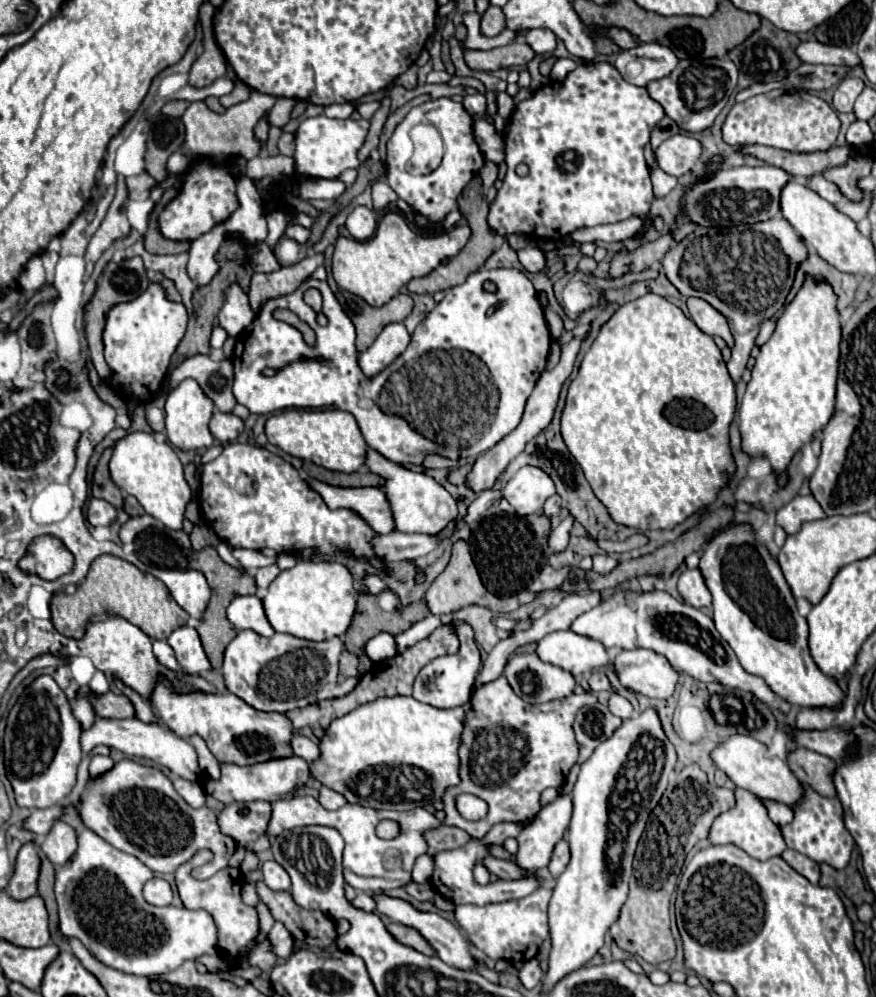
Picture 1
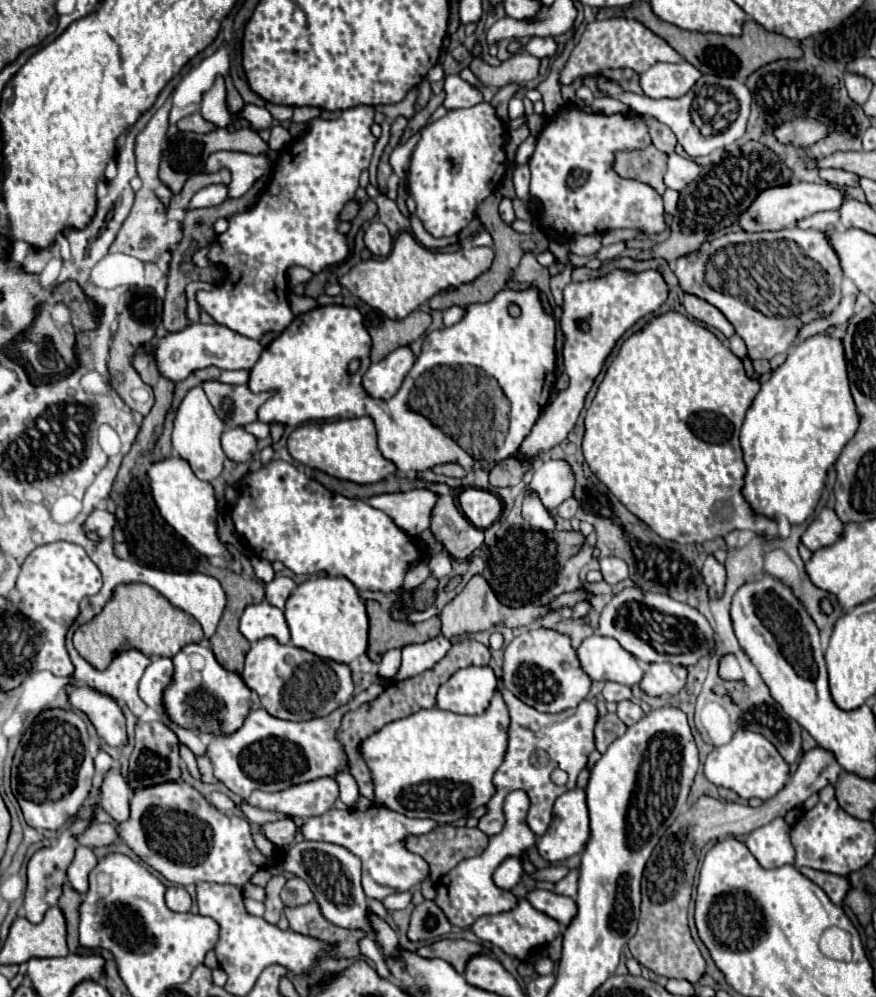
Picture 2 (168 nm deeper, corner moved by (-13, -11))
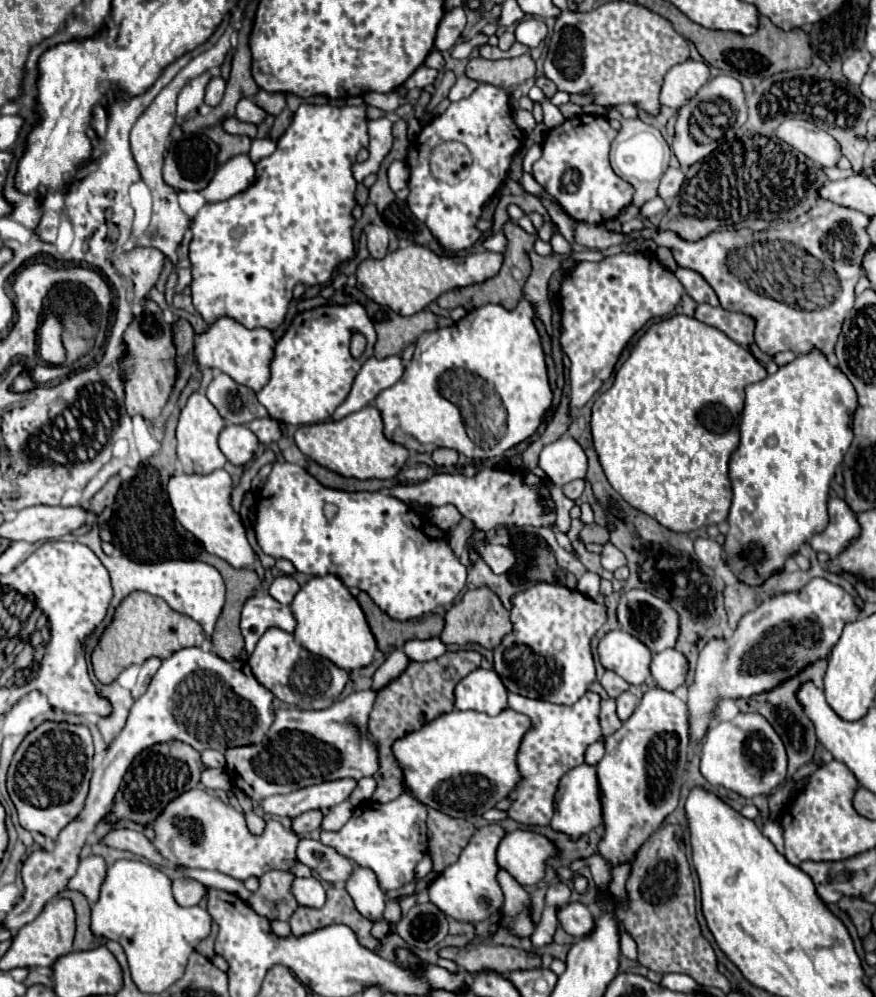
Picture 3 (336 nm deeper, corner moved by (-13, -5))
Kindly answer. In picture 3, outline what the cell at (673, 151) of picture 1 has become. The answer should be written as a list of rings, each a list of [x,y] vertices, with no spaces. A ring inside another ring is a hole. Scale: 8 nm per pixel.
[[[669,167],[669,169],[665,171],[661,183],[659,183],[659,189],[657,189],[659,197],[661,197],[663,201],[671,201],[671,199],[677,195],[677,189],[681,189],[683,179],[685,179],[685,177],[683,177],[683,173],[681,173],[679,167]]]

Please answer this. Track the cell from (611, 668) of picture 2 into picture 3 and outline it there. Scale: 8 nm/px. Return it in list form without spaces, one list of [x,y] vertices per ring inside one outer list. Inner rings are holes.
[[[621,629],[609,631],[599,643],[599,659],[605,669],[615,671],[631,685],[643,685],[649,677],[651,649]]]

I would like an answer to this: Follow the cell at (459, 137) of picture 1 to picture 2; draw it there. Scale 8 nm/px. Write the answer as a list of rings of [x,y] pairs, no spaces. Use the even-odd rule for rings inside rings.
[[[485,101],[469,109],[451,109],[445,117],[429,121],[421,129],[421,139],[411,153],[407,183],[409,183],[409,195],[417,203],[417,217],[423,221],[425,229],[433,237],[457,235],[471,223],[475,207],[497,189],[497,185],[503,179],[503,173],[505,173],[505,127],[501,119],[495,115],[495,109]]]

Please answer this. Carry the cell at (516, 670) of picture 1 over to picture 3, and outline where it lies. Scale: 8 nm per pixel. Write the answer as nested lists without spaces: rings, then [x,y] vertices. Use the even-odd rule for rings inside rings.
[[[545,581],[515,593],[509,601],[513,629],[503,637],[501,645],[495,647],[493,669],[511,693],[557,705],[573,705],[595,681],[591,637],[607,621],[607,607],[577,589]]]

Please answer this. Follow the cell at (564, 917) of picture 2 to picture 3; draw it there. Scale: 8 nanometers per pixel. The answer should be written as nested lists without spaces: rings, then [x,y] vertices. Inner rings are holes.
[[[569,903],[557,911],[557,919],[561,927],[573,935],[573,937],[585,937],[589,929],[593,929],[595,917],[589,913],[589,909],[581,903]]]

